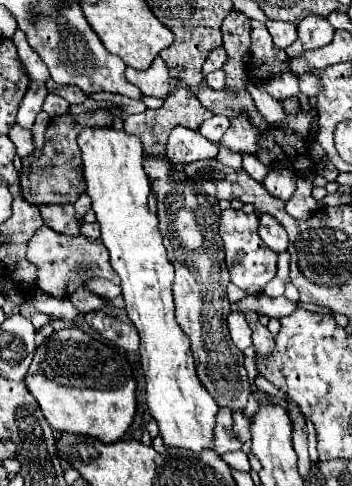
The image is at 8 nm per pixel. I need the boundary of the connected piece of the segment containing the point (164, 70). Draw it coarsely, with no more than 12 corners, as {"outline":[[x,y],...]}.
{"outline":[[158,56],[144,72],[126,70],[126,78],[146,96],[166,98],[168,66]]}

